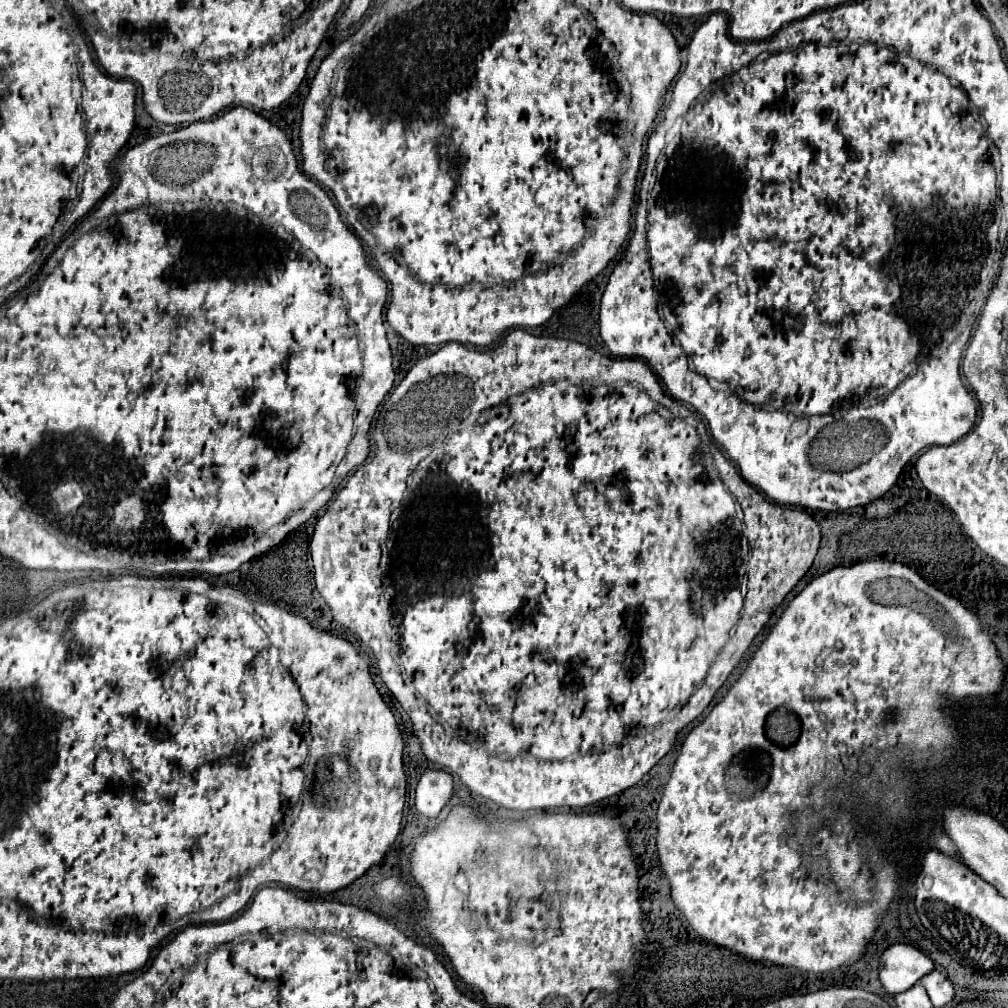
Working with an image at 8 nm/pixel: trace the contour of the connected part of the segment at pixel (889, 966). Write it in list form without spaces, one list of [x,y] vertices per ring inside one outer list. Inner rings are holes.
[[[894,944],[880,958],[880,982],[890,994],[906,992],[932,970],[934,962],[910,944]]]

